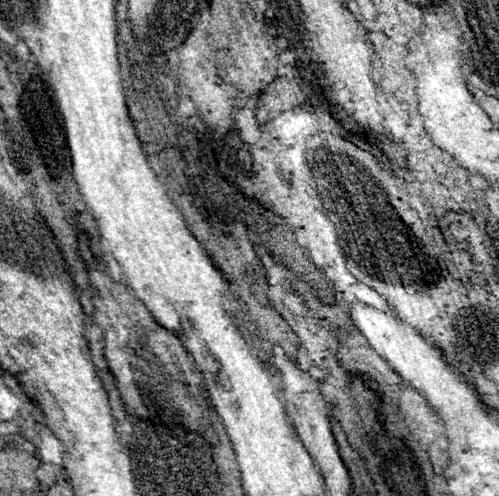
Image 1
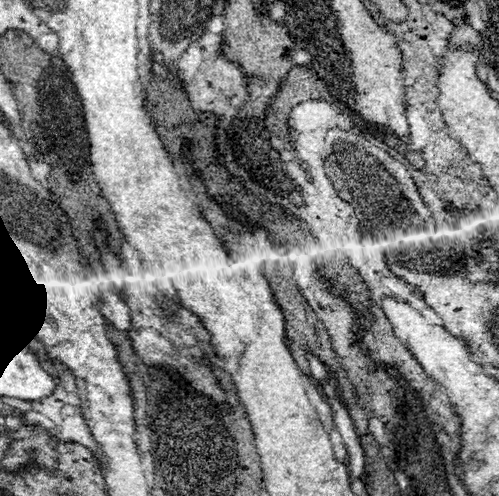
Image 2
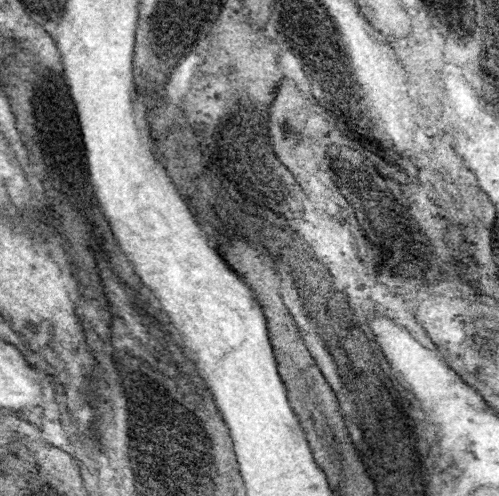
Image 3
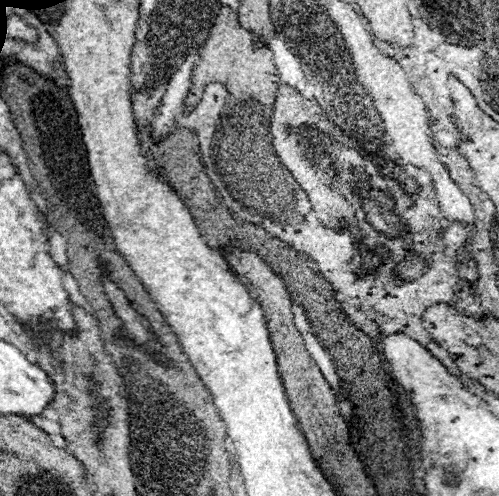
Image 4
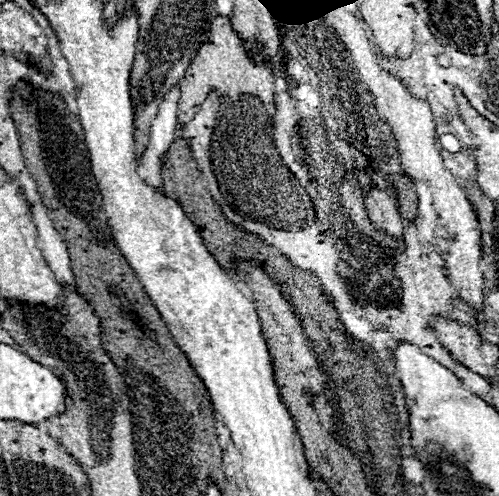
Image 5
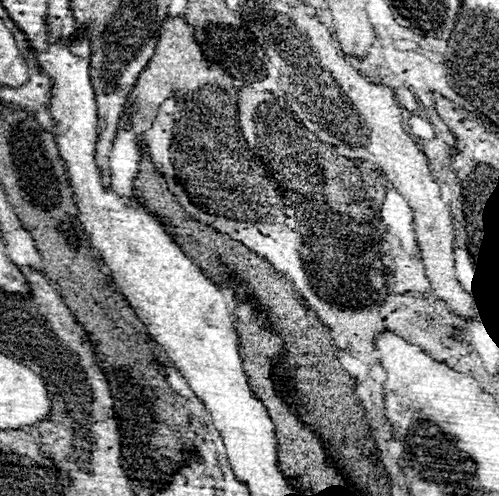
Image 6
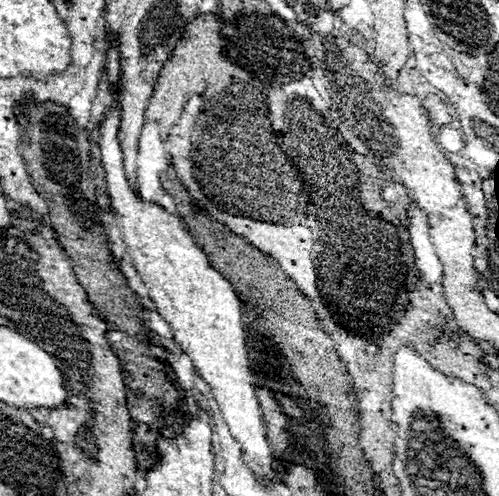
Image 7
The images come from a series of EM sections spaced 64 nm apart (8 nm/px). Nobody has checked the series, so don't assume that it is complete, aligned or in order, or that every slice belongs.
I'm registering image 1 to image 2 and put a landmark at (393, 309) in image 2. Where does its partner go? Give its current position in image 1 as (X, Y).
(367, 320)

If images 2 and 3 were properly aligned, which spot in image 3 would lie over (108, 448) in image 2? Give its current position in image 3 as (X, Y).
(87, 454)

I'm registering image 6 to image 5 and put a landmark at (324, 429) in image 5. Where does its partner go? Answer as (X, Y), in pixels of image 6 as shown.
(303, 413)

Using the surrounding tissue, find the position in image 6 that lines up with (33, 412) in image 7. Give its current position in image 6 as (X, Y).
(30, 437)

